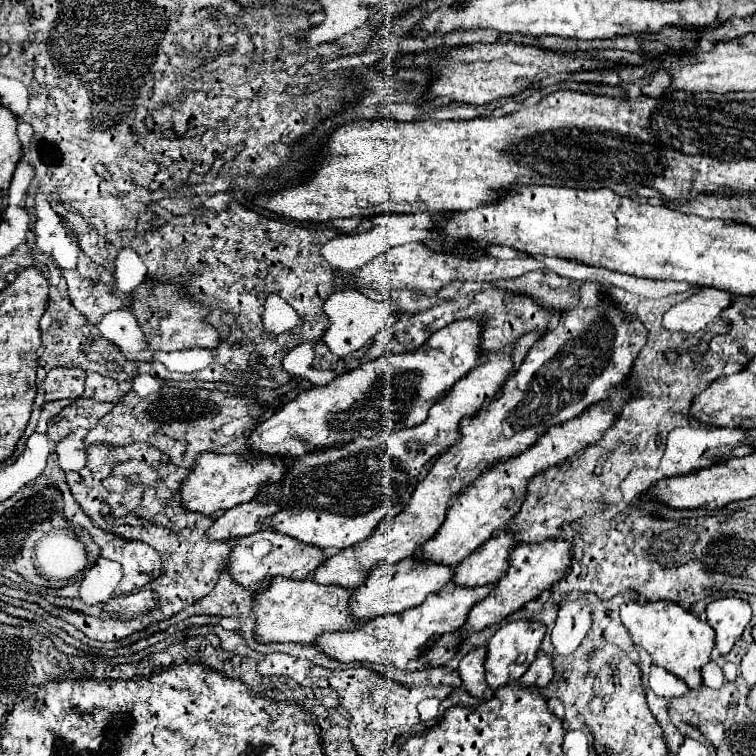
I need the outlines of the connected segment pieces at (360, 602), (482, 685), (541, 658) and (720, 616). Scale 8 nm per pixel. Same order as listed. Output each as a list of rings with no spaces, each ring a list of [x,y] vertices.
[[[401,560],[397,564],[379,564],[365,580],[363,586],[353,590],[351,608],[353,614],[361,620],[371,620],[377,616],[387,616],[395,612],[403,612],[409,608],[419,606],[429,594],[439,592],[447,582],[451,582],[455,568],[447,564],[435,564],[435,562],[423,562],[423,560]]]
[[[477,646],[469,654],[465,654],[461,658],[461,662],[459,662],[459,674],[461,674],[463,686],[475,698],[483,698],[485,690],[487,690],[485,668],[483,668],[485,656],[487,656],[487,648],[485,646]]]
[[[539,654],[533,664],[527,668],[527,672],[523,674],[523,678],[519,680],[523,686],[537,686],[537,688],[547,688],[549,682],[555,676],[555,668],[553,668],[553,656],[549,654]]]
[[[719,598],[707,604],[705,612],[709,626],[717,632],[715,648],[719,654],[727,654],[751,620],[749,604],[741,598]]]

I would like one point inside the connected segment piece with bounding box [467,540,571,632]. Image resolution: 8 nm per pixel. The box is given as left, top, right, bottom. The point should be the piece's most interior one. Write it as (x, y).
(534, 567)

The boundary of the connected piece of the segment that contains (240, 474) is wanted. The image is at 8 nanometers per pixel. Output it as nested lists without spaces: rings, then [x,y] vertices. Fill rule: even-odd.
[[[201,454],[197,458],[197,464],[189,478],[181,486],[181,500],[183,508],[201,512],[201,514],[213,514],[217,510],[229,510],[237,504],[251,502],[263,486],[277,484],[287,474],[285,460],[279,456],[239,456],[239,454]]]

